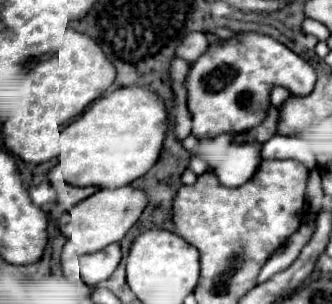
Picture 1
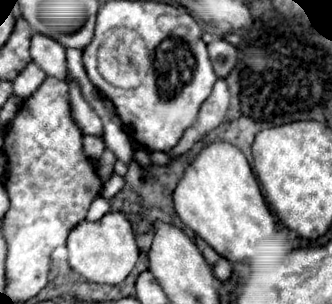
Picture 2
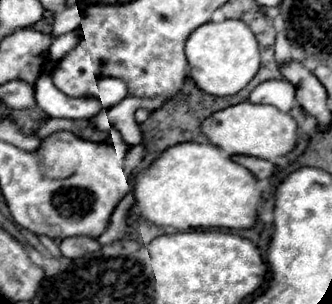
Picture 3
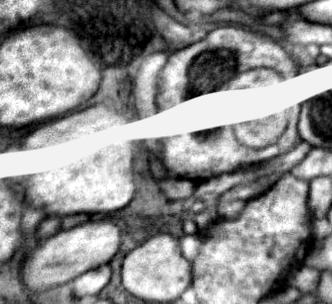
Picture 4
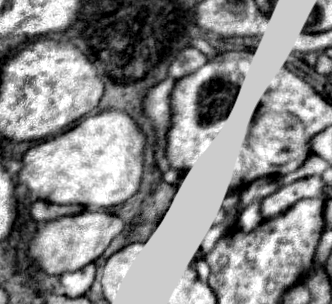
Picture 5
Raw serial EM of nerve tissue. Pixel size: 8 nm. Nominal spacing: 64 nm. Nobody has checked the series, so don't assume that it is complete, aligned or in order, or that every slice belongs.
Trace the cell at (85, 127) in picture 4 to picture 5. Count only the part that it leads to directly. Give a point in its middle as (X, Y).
(100, 165)

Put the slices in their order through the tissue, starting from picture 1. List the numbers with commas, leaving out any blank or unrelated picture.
1, 3, 5, 2, 4

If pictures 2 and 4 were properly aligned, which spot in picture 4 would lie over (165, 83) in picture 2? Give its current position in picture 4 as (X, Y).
(206, 86)

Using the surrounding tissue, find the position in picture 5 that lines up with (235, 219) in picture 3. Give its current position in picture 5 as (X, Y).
(47, 151)

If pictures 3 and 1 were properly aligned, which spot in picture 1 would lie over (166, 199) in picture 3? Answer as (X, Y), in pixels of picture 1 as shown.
(124, 119)

